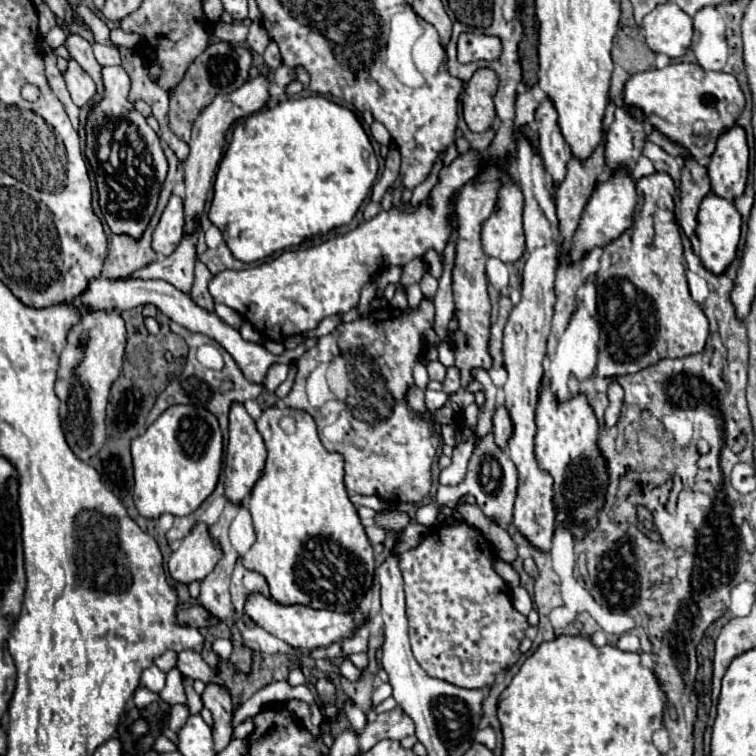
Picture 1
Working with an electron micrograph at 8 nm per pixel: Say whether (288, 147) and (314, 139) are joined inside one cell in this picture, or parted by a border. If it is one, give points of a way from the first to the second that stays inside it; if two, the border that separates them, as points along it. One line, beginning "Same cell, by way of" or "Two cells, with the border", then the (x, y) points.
Same cell, by way of (306, 151)

